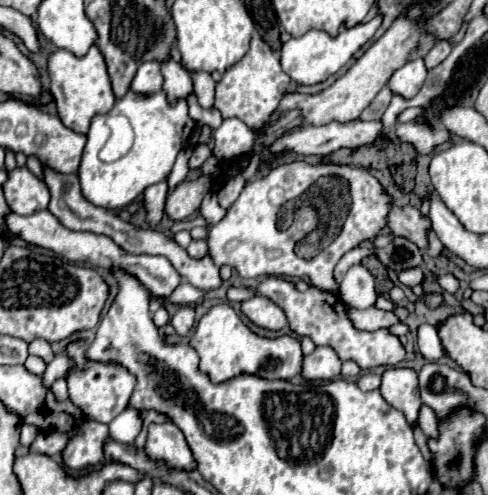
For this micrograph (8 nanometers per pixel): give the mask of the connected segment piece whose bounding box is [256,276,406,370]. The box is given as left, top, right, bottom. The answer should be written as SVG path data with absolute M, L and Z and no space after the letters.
M266 276L258 288L262 296L276 302L288 316L288 324L292 332L298 336L308 336L316 346L330 346L336 350L340 360L354 360L360 368L376 368L376 366L396 366L404 360L404 346L400 344L398 336L390 332L390 328L380 328L374 332L356 330L346 304L340 300L340 296L334 298L334 304L328 302L328 294L316 286L310 286L306 292L300 292L294 282L278 276Z

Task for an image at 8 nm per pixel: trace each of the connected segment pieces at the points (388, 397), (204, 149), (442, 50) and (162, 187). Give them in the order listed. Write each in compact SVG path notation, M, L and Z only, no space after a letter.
M388 368L382 374L380 392L390 406L404 412L410 424L416 422L422 400L418 392L418 374L412 368Z
M196 146L192 152L192 158L190 158L190 168L192 170L200 168L206 162L206 158L210 158L210 154L212 154L210 146Z
M440 40L440 42L424 56L426 68L434 68L434 66L438 66L440 62L444 62L444 60L448 58L450 50L452 50L452 46L448 44L448 40Z
M160 182L160 184L154 184L150 188L144 190L144 204L146 204L146 212L148 212L148 222L152 226L156 226L162 218L162 210L164 210L164 200L166 200L166 194L168 194L168 186L166 182Z

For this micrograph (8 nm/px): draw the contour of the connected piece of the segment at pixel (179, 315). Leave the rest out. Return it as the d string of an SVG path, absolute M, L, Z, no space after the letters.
M180 306L178 312L172 316L170 324L176 328L178 336L188 336L194 328L194 308L192 306Z

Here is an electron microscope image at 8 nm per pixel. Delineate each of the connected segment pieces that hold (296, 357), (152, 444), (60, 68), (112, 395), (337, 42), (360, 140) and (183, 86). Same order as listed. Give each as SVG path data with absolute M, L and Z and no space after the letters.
M228 302L212 306L200 318L194 334L190 336L190 346L200 356L198 364L200 372L204 372L212 382L224 382L244 372L262 376L266 380L290 380L292 376L300 374L302 366L302 348L298 338L294 336L268 338L252 332Z
M172 422L148 426L146 454L150 458L162 458L166 464L182 468L182 470L196 468L192 452L184 440L184 434Z
M94 46L90 48L90 52L84 58L76 58L68 50L54 52L48 60L48 72L50 72L50 80L52 80L50 92L56 100L58 116L66 128L72 128L78 134L86 134L92 116L108 112L116 102L104 58L102 58L100 50Z
M74 340L74 342L68 342L68 346L66 346L66 356L70 356L74 362L74 366L66 372L70 400L92 420L102 422L102 424L110 424L128 406L128 400L130 400L132 390L136 386L136 376L132 376L132 372L128 372L128 368L124 368L116 362L100 364L96 360L84 358L86 348L88 346L84 340Z
M376 14L372 20L368 22L360 22L356 26L340 26L338 34L336 36L330 36L328 32L324 30L310 30L306 32L304 36L300 38L292 38L288 40L286 44L282 44L282 50L280 50L280 64L284 68L284 72L298 84L318 84L318 82L324 82L326 78L334 76L336 72L340 72L340 68L344 64L348 64L352 60L352 56L368 42L374 38L376 30L380 28L382 24L382 18L380 14Z
M352 120L348 124L340 124L340 122L332 122L326 126L304 126L302 130L294 130L290 134L284 134L282 138L278 138L272 146L270 152L272 154L284 154L284 152L294 152L300 156L326 156L332 154L340 148L360 148L366 144L372 144L374 140L378 140L382 136L382 124L380 122L364 122L364 120Z
M172 56L168 62L162 64L164 74L164 90L168 94L170 102L176 102L178 98L184 98L192 92L192 80L190 74L180 66L178 56Z

